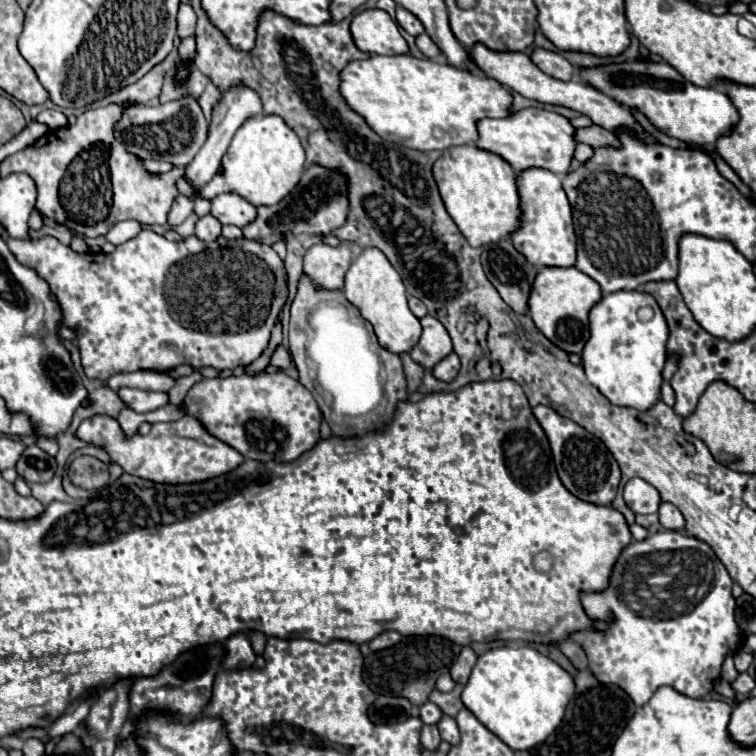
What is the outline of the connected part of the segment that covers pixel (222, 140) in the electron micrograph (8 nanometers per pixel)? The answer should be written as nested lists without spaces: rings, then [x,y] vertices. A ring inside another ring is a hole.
[[[232,88],[228,90],[226,94],[222,94],[222,100],[220,104],[214,108],[214,114],[212,114],[212,122],[210,122],[210,130],[208,130],[208,140],[206,144],[200,148],[200,152],[196,154],[196,158],[192,160],[192,164],[186,166],[186,180],[190,180],[190,186],[194,188],[194,192],[198,194],[200,188],[204,184],[208,184],[212,180],[212,176],[218,172],[220,168],[220,158],[224,156],[232,136],[236,134],[236,130],[250,118],[254,116],[260,116],[262,114],[262,104],[260,104],[260,98],[256,96],[256,92],[252,92],[250,88]]]

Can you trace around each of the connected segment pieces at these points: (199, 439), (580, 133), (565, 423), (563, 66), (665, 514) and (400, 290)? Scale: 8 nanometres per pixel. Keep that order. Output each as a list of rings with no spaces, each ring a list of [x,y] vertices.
[[[186,414],[182,420],[176,422],[152,424],[146,436],[134,434],[132,438],[124,438],[116,420],[108,416],[94,416],[82,422],[76,434],[78,438],[90,444],[104,446],[112,456],[112,460],[118,462],[124,472],[158,484],[194,484],[212,480],[216,476],[232,472],[244,462],[242,454],[238,454],[234,448],[212,436],[202,426],[202,422],[190,414]]]
[[[594,124],[590,128],[578,128],[576,130],[576,140],[584,142],[584,144],[590,144],[594,148],[606,148],[606,146],[622,148],[622,144],[620,144],[620,140],[616,138],[614,132],[608,132],[600,126],[594,126]]]
[[[536,406],[534,416],[550,440],[556,472],[558,472],[562,484],[580,500],[594,502],[594,504],[610,504],[614,500],[618,484],[620,484],[620,468],[618,468],[618,462],[614,460],[614,456],[610,454],[610,450],[602,444],[602,440],[598,440],[590,432],[586,432],[582,426],[578,426],[570,418],[556,414],[548,406]]]
[[[536,48],[532,54],[530,54],[530,60],[548,76],[556,78],[556,80],[572,80],[574,76],[574,68],[572,64],[562,58],[558,52],[550,52],[550,50],[544,50],[544,48]]]
[[[668,502],[660,504],[658,514],[660,514],[660,524],[662,524],[666,530],[678,530],[678,532],[684,532],[686,520],[684,520],[682,512],[680,512],[674,504],[668,504]]]
[[[378,248],[362,250],[360,256],[352,262],[350,270],[346,272],[344,294],[348,302],[354,304],[360,310],[360,314],[372,324],[374,334],[382,348],[394,354],[402,354],[402,352],[410,352],[420,340],[422,326],[420,326],[420,320],[408,308],[404,282]]]

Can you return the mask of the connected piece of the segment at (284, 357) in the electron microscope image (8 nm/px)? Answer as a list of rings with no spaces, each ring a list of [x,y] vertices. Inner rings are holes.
[[[282,346],[274,352],[274,356],[272,356],[272,366],[280,368],[280,370],[286,370],[286,368],[290,366],[290,356],[288,356],[288,352],[286,352]]]

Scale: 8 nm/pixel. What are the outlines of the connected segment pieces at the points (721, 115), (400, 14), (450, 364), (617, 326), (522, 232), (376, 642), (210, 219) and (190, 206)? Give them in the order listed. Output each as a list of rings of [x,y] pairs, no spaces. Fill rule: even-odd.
[[[612,62],[592,68],[576,68],[576,74],[584,84],[600,90],[630,110],[644,114],[662,134],[688,144],[714,144],[718,136],[728,134],[738,122],[738,112],[726,92],[712,86],[702,88],[684,80],[684,76],[668,62]]]
[[[402,6],[396,8],[396,20],[398,20],[398,24],[400,24],[408,34],[412,34],[412,36],[418,36],[418,34],[424,32],[424,24],[422,24],[412,12],[408,12],[408,10],[402,8]]]
[[[450,354],[448,358],[444,358],[442,362],[438,362],[432,370],[434,378],[442,380],[442,382],[452,382],[460,372],[460,360],[456,354]]]
[[[638,290],[604,294],[590,310],[590,338],[582,350],[586,378],[616,406],[652,408],[660,398],[668,326],[654,296]],[[638,308],[654,308],[652,322],[638,320]]]
[[[528,168],[518,176],[520,194],[520,226],[510,234],[514,248],[536,268],[542,266],[574,266],[576,234],[572,224],[572,208],[558,174],[544,168]]]
[[[382,632],[382,634],[376,636],[368,646],[370,646],[370,650],[378,652],[378,650],[384,650],[384,648],[394,646],[398,640],[400,640],[400,634],[398,634],[398,632]]]
[[[206,214],[196,222],[196,236],[200,240],[216,240],[220,236],[220,230],[222,230],[222,224],[212,214]]]
[[[180,194],[180,196],[174,200],[174,204],[172,204],[172,212],[170,212],[170,216],[168,216],[168,222],[170,222],[172,226],[180,224],[180,222],[184,222],[184,220],[192,214],[192,210],[194,210],[194,202],[192,202],[190,198],[186,198],[186,196]]]

